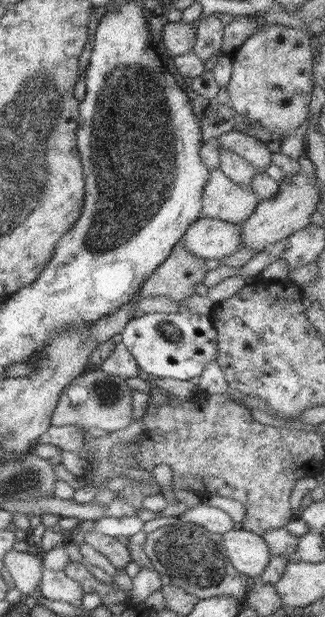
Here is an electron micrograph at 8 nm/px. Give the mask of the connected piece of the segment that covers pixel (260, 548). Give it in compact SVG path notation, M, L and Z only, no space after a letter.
M241 528L224 533L223 538L232 565L248 578L259 578L273 556L263 537Z

